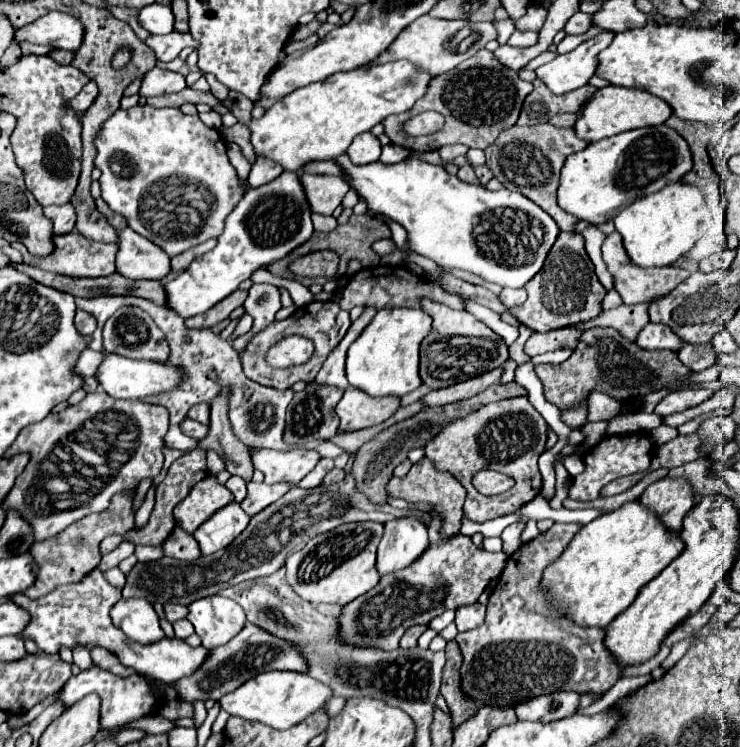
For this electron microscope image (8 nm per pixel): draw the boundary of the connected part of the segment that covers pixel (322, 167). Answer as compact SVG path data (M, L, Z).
M320 161L320 163L308 163L304 167L304 173L316 173L316 175L342 175L340 167L332 161Z

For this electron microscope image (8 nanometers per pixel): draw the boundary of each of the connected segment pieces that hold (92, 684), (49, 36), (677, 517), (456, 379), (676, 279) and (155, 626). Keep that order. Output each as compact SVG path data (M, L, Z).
M92 665L92 669L88 669L88 671L78 673L76 677L70 677L66 681L66 685L64 685L64 691L62 691L60 699L64 701L64 707L70 707L72 703L80 701L82 697L86 697L90 693L96 693L102 699L102 709L100 709L100 725L102 725L102 729L112 729L116 725L124 725L124 723L128 723L132 719L146 717L146 715L154 713L160 707L158 699L150 691L150 685L146 683L144 677L134 675L134 677L122 679L122 677L116 677L116 675L108 673L108 671L98 669L96 665Z
M52 11L34 23L16 31L16 43L30 41L38 45L54 45L58 49L72 49L76 51L82 43L84 29L80 19L68 13Z
M664 477L652 483L640 499L644 499L644 505L652 507L660 521L672 531L682 529L682 517L694 505L692 485L682 477Z
M430 299L422 303L422 309L434 319L432 333L420 345L420 379L426 387L442 389L444 385L462 383L508 361L508 347L502 337L468 311L456 311Z
M618 231L606 237L606 241L602 245L602 255L604 255L604 261L606 261L612 277L614 277L614 287L620 293L624 303L642 303L642 301L660 299L660 297L668 295L670 289L680 285L690 275L686 269L680 269L680 267L674 267L674 265L672 267L650 267L650 269L636 267L628 259L628 253L624 251L624 245L622 245L622 235Z
M120 599L110 617L118 629L138 643L156 643L164 637L158 615L146 599Z

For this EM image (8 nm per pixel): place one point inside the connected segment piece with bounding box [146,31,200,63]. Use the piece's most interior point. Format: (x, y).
(166, 47)

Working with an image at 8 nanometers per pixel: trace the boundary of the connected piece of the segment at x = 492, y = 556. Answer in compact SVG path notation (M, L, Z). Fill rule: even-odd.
M432 515L428 525L428 533L432 533L428 551L424 551L424 555L420 555L412 567L384 575L372 591L356 597L356 601L350 601L344 607L340 617L342 639L360 647L394 651L398 649L398 641L410 625L428 625L446 609L458 609L462 605L476 603L486 585L494 577L500 577L508 559L506 553L488 553L476 547L472 539L464 535L446 539L440 533L440 527L442 517Z

